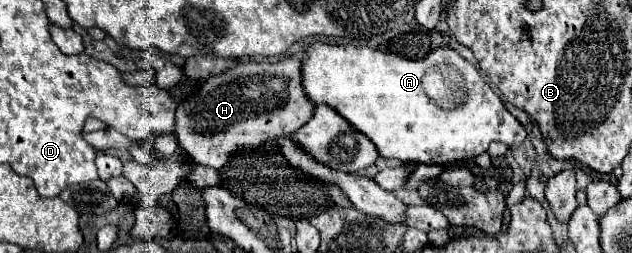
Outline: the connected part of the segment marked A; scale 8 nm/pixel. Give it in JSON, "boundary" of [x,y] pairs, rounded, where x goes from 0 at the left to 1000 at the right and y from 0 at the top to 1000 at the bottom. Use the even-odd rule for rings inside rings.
{"boundary":[[[498,162],[483,186],[476,241],[479,352],[486,391],[492,391],[498,415],[521,415],[536,455],[543,455],[555,502],[590,557],[600,613],[609,628],[622,621],[634,644],[650,636],[672,652],[704,652],[748,628],[767,605],[777,557],[818,581],[834,542],[831,502],[799,431],[793,391],[767,328],[758,281],[714,186],[695,186],[669,233],[644,233],[625,209],[587,194],[581,178],[517,178]]]}

